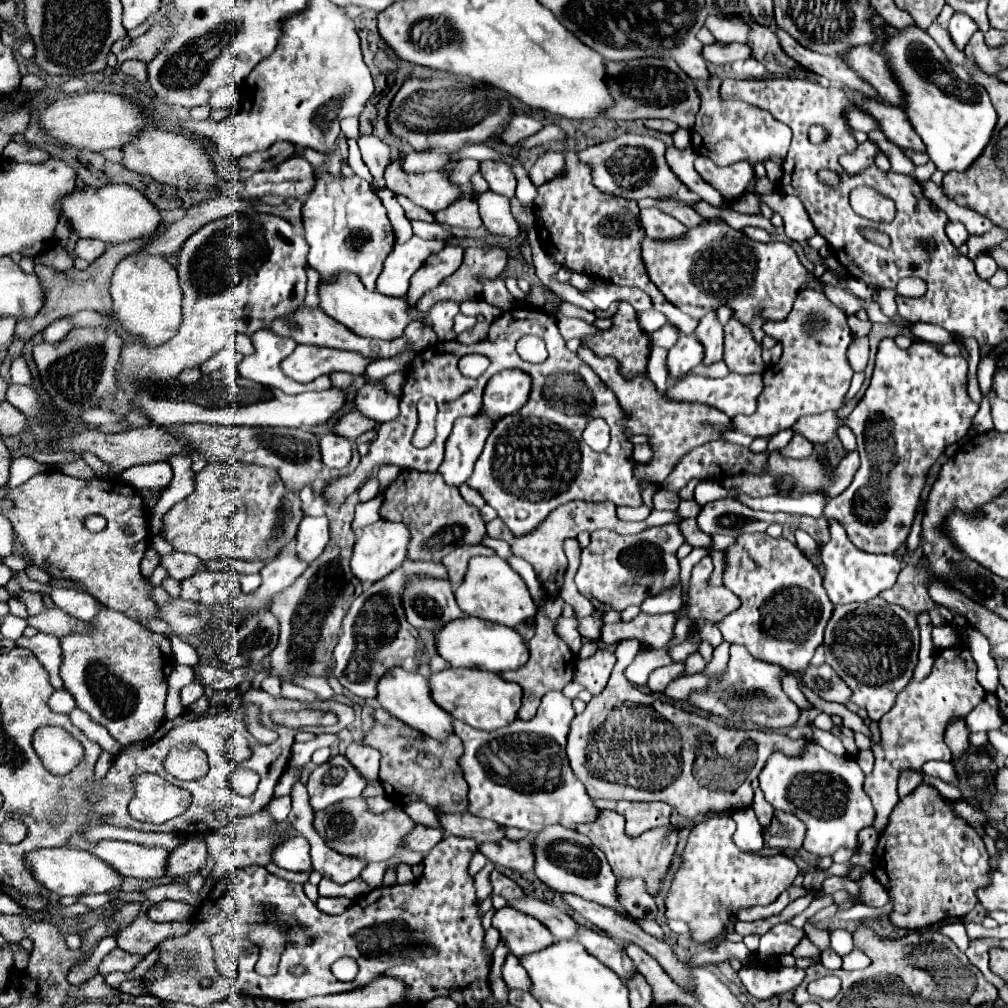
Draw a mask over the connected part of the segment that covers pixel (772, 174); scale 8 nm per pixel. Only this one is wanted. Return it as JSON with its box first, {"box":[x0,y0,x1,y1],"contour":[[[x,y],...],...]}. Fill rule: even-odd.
{"box":[764,160,783,190],"contour":[[[768,160],[768,162],[764,163],[764,167],[767,172],[767,177],[772,180],[772,184],[774,184],[774,190],[778,190],[778,184],[780,184],[780,179],[783,174],[781,165]]]}

